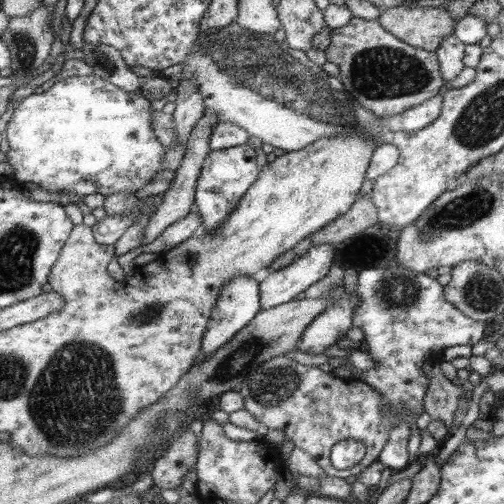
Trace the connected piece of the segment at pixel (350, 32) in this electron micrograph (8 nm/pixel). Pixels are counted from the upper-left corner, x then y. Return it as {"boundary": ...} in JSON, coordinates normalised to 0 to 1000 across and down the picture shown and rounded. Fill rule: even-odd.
{"boundary":[[[700,34],[687,52],[657,60],[657,87],[647,95],[647,117],[675,133],[673,161],[698,190],[730,218],[752,232],[782,230],[810,216],[845,204],[873,188],[873,175],[885,167],[871,131],[869,105],[823,95],[768,63],[748,42]]]}

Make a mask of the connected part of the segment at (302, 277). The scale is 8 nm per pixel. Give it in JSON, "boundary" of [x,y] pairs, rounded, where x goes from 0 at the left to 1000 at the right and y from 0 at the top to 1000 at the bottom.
{"boundary":[[[619,486],[607,504],[536,546],[514,563],[520,611],[540,611],[575,597],[605,579],[651,544],[663,516],[665,486]]]}

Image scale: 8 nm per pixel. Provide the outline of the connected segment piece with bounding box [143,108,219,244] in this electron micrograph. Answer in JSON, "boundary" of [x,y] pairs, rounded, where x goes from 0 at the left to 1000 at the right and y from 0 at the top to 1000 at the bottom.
{"boundary":[[[407,214],[407,222],[401,234],[393,240],[393,246],[381,254],[381,262],[375,270],[375,280],[367,288],[367,306],[357,329],[347,337],[349,347],[341,355],[337,373],[333,373],[321,387],[325,397],[310,419],[302,423],[300,440],[294,442],[292,472],[286,472],[284,484],[298,484],[306,480],[327,452],[333,452],[343,440],[365,433],[375,421],[391,417],[387,407],[387,373],[401,337],[405,317],[415,310],[419,302],[415,290],[415,272],[421,268],[421,256],[433,246],[433,230],[429,222]]]}

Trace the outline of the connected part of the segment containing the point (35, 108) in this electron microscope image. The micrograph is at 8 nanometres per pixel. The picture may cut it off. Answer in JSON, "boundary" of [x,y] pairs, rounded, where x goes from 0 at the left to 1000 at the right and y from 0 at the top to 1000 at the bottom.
{"boundary":[[[139,151],[137,155],[119,159],[119,163],[111,163],[93,183],[63,187],[56,194],[44,196],[30,214],[30,222],[24,226],[10,258],[12,278],[16,278],[16,290],[20,292],[20,298],[12,302],[16,325],[28,331],[26,345],[32,359],[40,363],[63,361],[71,369],[99,381],[127,379],[127,383],[151,383],[167,389],[198,381],[208,393],[238,381],[268,383],[294,363],[302,363],[306,349],[327,333],[321,319],[325,319],[329,302],[321,286],[310,276],[310,266],[302,258],[298,232],[302,232],[302,208],[298,206],[298,198],[290,196],[282,187],[270,188],[248,183],[194,151]]]}

